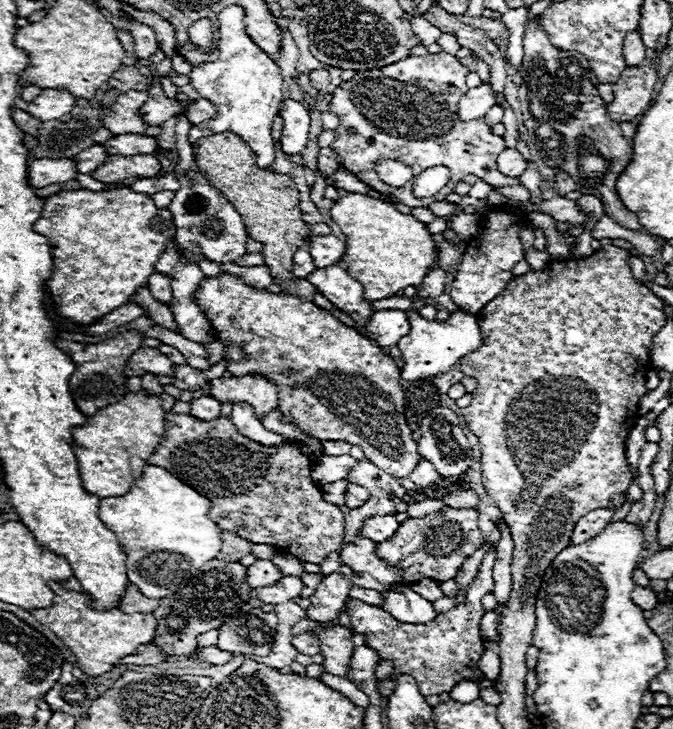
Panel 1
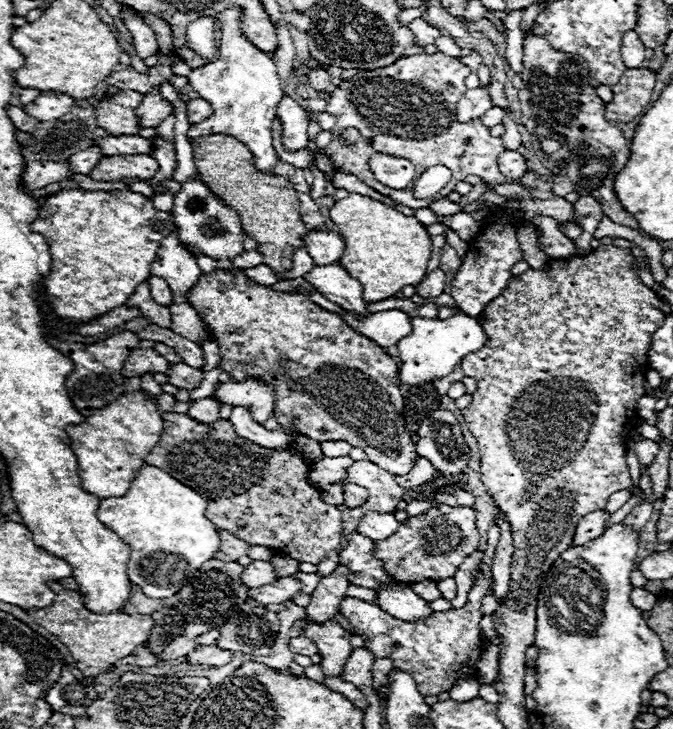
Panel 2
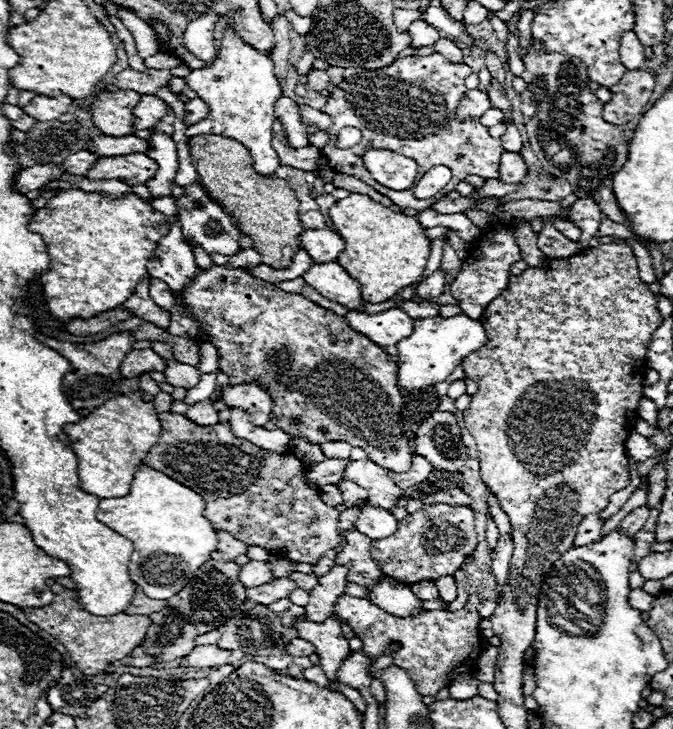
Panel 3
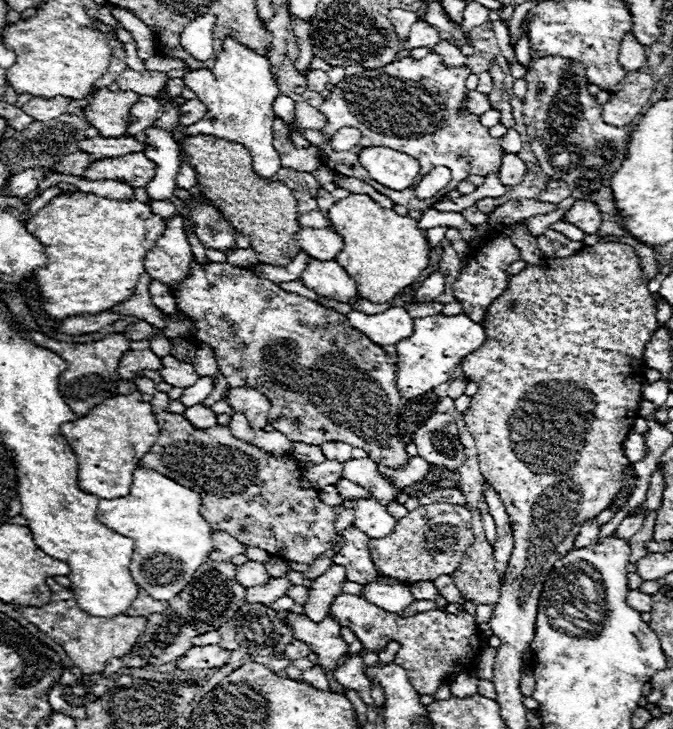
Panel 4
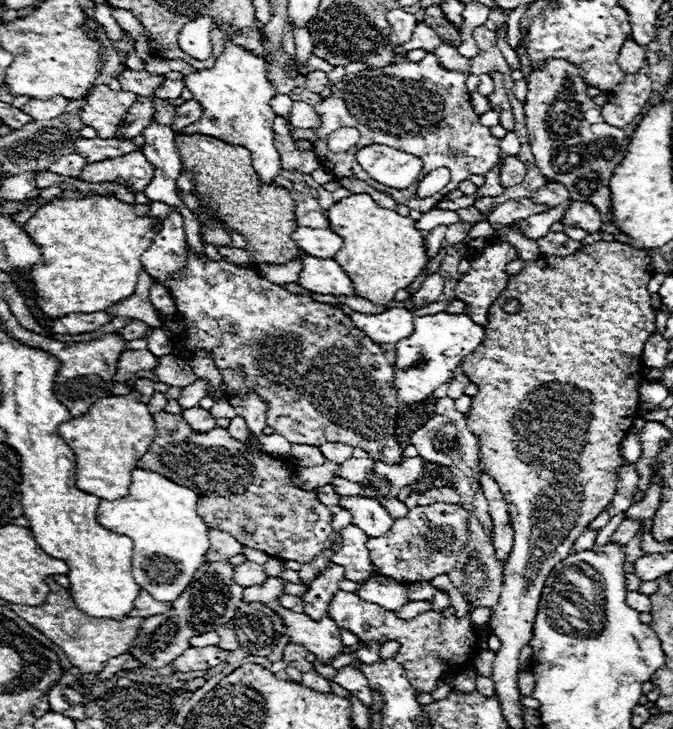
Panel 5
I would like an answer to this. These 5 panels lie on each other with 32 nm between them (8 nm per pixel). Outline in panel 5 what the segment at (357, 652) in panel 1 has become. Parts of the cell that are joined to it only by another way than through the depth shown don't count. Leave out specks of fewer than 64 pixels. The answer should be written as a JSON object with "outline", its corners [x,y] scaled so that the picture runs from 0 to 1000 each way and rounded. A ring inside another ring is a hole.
{"outline":[[[532,905],[523,908],[520,914],[511,914],[502,919],[502,925],[496,927],[496,936],[505,938],[508,944],[514,944],[517,949],[529,949],[532,960],[541,966],[541,968],[550,968],[553,966],[553,949],[550,949],[550,941],[547,941],[547,933],[544,927],[526,916],[526,911],[535,911]]]}

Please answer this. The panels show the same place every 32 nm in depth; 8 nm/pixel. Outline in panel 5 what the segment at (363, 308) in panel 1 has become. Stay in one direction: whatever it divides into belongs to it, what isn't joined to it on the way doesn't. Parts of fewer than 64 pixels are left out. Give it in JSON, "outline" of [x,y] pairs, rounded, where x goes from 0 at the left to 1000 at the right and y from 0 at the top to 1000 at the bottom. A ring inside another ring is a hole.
{"outline":[[[449,348],[449,370],[443,390],[470,403],[526,403],[520,381],[511,376],[511,370],[496,354],[470,354],[461,348]]]}

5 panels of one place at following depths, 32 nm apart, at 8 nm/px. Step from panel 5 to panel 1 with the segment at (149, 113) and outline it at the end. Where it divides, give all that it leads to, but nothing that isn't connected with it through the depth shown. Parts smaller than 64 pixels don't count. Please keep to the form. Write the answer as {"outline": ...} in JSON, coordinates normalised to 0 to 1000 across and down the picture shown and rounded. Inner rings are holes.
{"outline":[[[229,115],[223,129],[220,129],[220,137],[217,137],[214,148],[208,148],[208,162],[220,173],[238,173],[241,167],[262,159],[264,154],[267,154],[267,140],[259,140],[259,137],[247,134],[238,115]]]}

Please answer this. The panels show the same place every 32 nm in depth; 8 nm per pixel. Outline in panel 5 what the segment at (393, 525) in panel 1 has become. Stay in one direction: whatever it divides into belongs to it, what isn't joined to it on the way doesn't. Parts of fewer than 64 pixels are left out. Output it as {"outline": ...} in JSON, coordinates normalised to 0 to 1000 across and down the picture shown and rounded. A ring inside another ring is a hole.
{"outline":[[[505,680],[505,697],[523,702],[523,719],[541,727],[550,738],[571,735],[585,716],[585,711],[574,702],[574,697],[556,683]]]}

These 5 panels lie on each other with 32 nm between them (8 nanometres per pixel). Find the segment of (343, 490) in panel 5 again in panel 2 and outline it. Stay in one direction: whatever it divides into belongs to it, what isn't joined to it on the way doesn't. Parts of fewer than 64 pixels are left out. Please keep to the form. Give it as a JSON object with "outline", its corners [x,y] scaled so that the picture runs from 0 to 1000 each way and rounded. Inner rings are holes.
{"outline":[[[511,658],[511,686],[514,686],[511,691],[517,697],[529,697],[529,694],[541,691],[541,686],[547,686],[547,675],[544,675],[544,669]]]}

